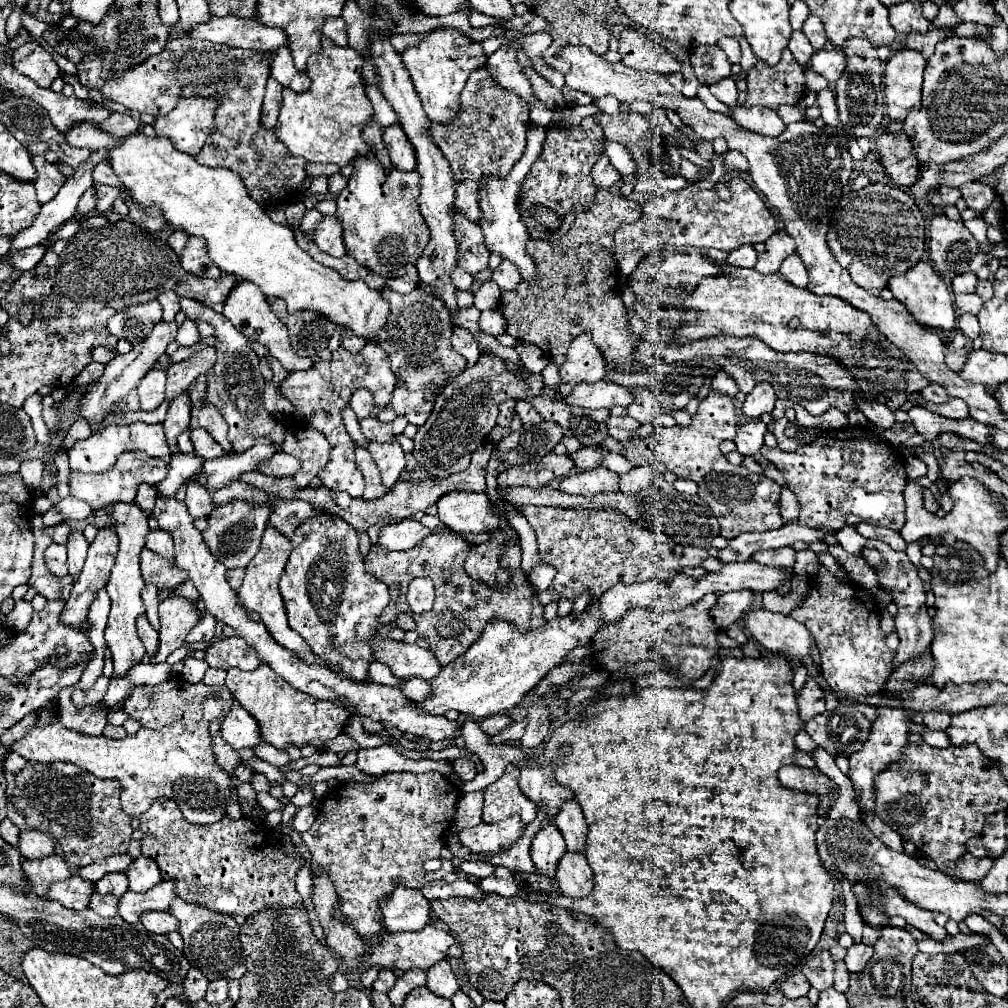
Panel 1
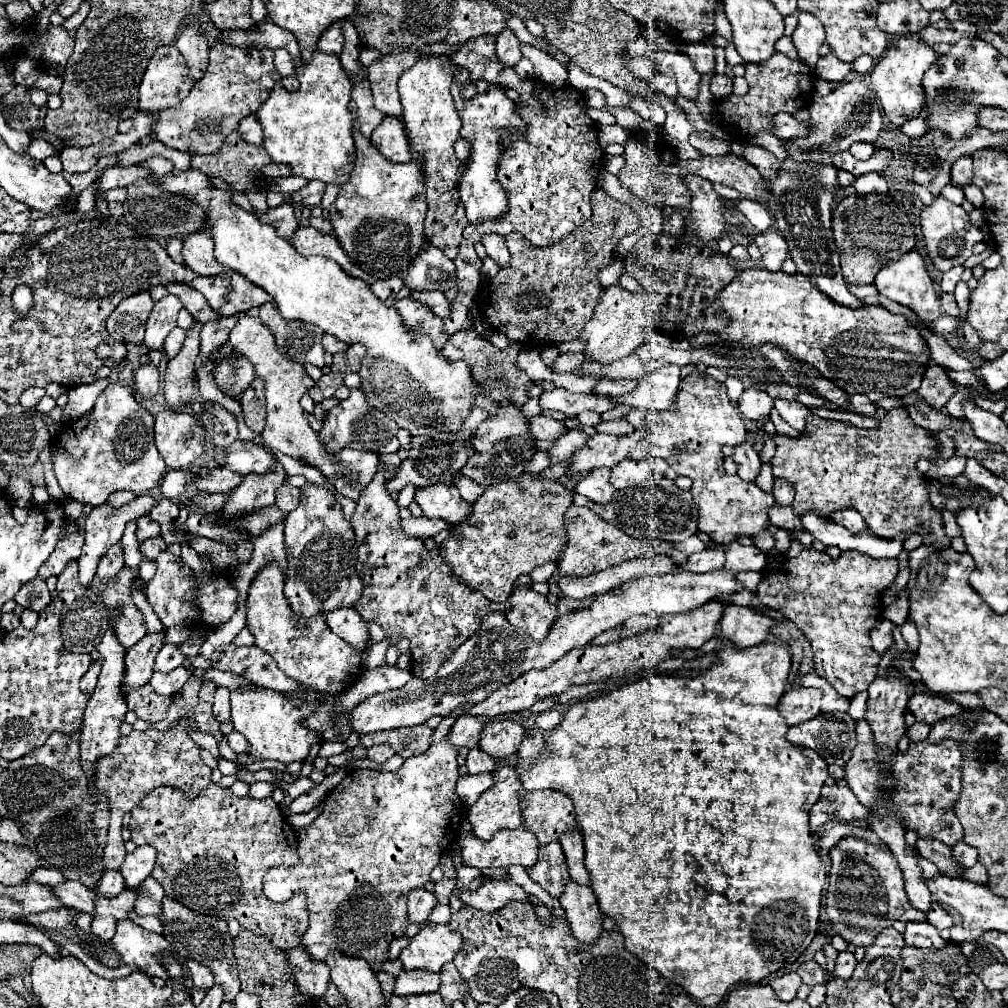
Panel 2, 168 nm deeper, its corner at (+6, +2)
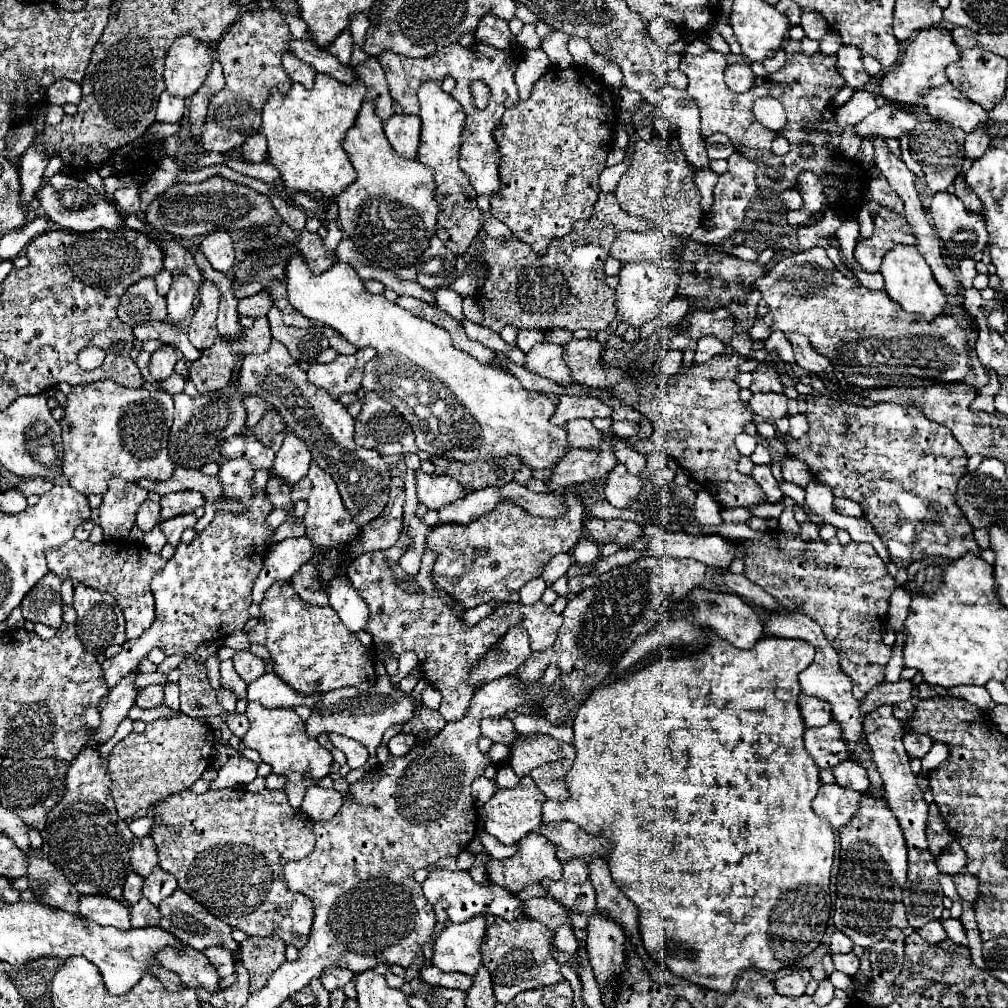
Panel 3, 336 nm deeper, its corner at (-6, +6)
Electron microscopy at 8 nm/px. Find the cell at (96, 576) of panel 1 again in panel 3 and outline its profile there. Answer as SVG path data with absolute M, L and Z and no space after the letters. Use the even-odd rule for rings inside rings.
M120 477L110 481L98 507L98 525L102 527L108 541L128 537L130 529L136 523L136 509L142 501L146 501L146 497L148 491L138 483L124 483Z

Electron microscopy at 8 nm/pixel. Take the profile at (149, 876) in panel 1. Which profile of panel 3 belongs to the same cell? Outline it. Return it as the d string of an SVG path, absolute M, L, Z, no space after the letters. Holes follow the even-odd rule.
M150 835L136 837L130 845L130 865L142 877L148 877L148 873L158 865L156 843Z

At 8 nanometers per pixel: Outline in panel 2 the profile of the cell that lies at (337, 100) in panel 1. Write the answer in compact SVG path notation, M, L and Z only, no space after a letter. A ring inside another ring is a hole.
M316 51L312 61L296 67L300 89L290 93L280 83L274 85L266 103L256 111L264 129L264 149L274 163L286 163L294 175L320 179L324 183L346 183L354 165L352 127L356 113L348 109L354 83L334 53Z

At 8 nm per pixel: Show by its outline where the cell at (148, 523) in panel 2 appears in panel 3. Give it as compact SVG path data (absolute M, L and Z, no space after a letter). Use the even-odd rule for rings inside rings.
M146 499L136 511L136 525L142 531L150 531L158 523L158 515L160 515L160 505L150 501L150 499Z

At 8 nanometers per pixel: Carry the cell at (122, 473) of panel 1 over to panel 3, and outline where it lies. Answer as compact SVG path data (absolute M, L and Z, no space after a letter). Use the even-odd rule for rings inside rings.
M110 379L94 381L90 385L76 385L66 395L64 417L60 419L62 443L64 443L64 475L72 489L82 495L104 493L112 477L122 477L124 481L148 479L168 479L174 471L174 463L168 457L168 433L172 425L174 401L166 391L148 391L148 389L128 389Z

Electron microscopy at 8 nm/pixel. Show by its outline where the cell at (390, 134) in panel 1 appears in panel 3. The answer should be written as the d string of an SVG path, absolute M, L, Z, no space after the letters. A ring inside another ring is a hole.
M392 115L384 123L384 133L398 155L406 159L416 159L416 149L420 143L418 115Z

